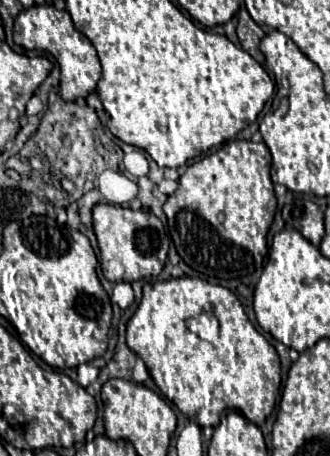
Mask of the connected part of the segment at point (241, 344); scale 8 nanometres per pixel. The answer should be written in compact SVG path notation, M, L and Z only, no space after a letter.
M183 276L183 278L171 278L171 280L161 280L161 282L153 282L153 284L145 284L143 286L143 298L141 298L141 304L139 308L135 310L133 318L127 322L127 346L131 350L135 350L137 354L141 354L143 362L147 364L149 368L149 374L153 376L155 384L159 386L159 390L185 414L189 416L191 420L195 420L197 424L201 424L203 428L215 428L217 422L219 422L219 414L225 410L225 408L237 408L245 418L249 418L251 422L255 422L257 426L263 424L263 420L271 414L273 406L275 406L275 400L280 393L282 379L281 379L281 362L279 356L277 356L277 350L253 328L253 324L249 322L239 298L229 290L229 288L223 288L223 286L215 286L215 284L209 284L201 278L189 278L189 276Z

